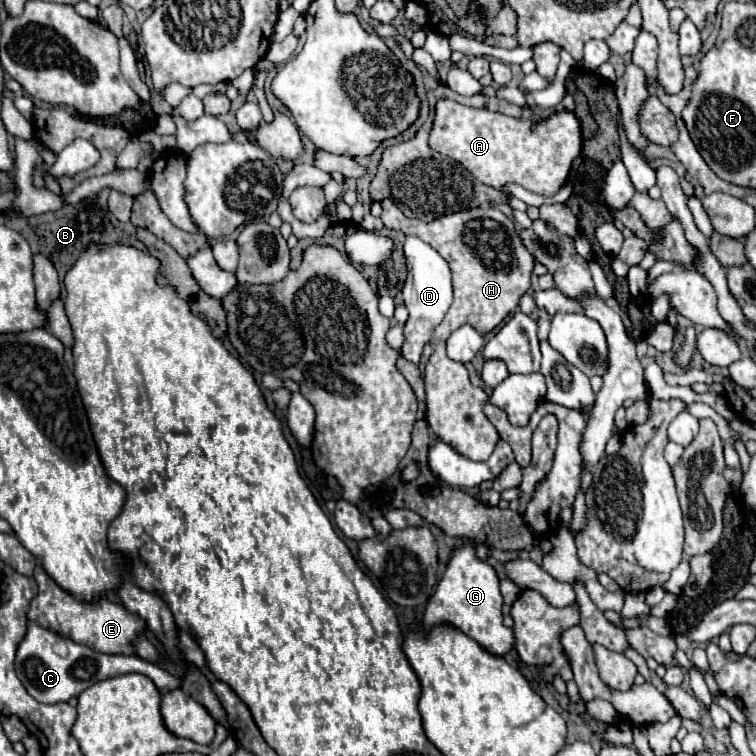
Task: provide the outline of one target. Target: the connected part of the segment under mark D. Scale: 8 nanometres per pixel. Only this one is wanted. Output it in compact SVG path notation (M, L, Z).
M407 235L405 243L403 243L403 255L405 255L405 265L407 265L407 279L403 285L403 303L409 311L409 319L403 325L403 347L401 347L401 355L411 361L411 363L419 363L423 345L429 343L433 329L443 321L447 309L451 307L453 301L453 291L451 291L451 271L447 261L425 241L421 241L419 237Z

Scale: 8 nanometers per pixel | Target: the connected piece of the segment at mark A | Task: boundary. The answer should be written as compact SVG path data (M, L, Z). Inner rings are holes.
M449 99L437 101L435 119L433 119L433 127L429 133L429 147L435 149L437 153L443 153L459 161L483 185L489 185L493 189L503 189L505 183L513 181L533 193L551 197L565 185L569 171L571 171L571 163L581 153L583 137L581 137L579 117L573 111L557 111L541 121L533 121L531 109L527 105L521 107L521 111L523 115L515 119L507 115L471 115L471 107L461 107L457 111L457 127L455 127L455 101L449 101Z

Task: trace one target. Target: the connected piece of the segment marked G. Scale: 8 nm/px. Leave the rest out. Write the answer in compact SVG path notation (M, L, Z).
M465 543L451 551L443 579L439 581L435 593L427 603L423 627L431 629L433 625L439 623L451 623L453 627L461 629L465 635L473 637L489 653L505 655L513 647L515 637L513 631L503 625L501 605L503 605L503 597L499 591L499 577L495 569L475 555L475 547L471 543Z

